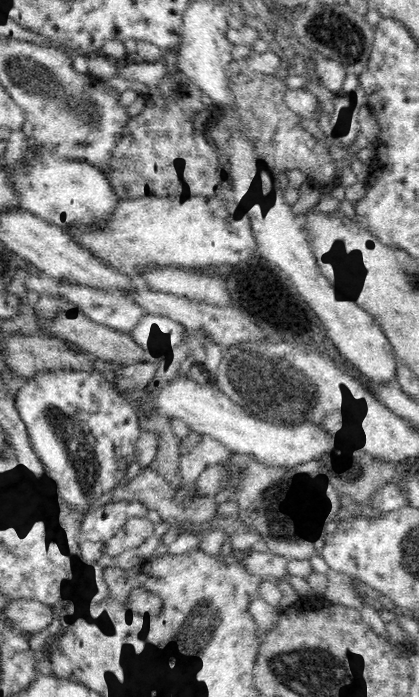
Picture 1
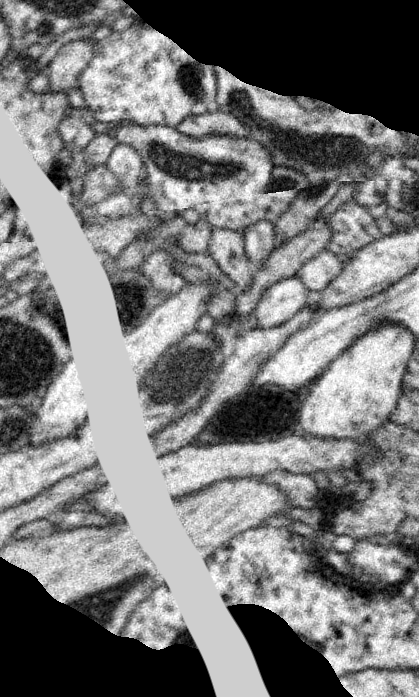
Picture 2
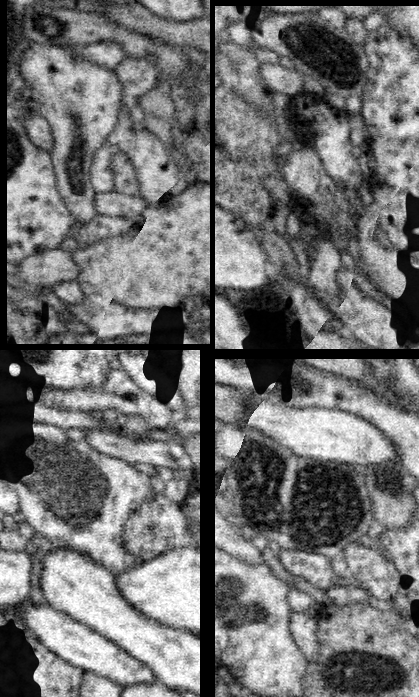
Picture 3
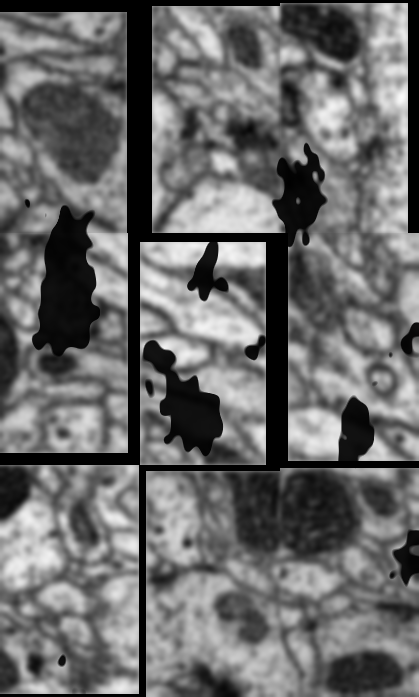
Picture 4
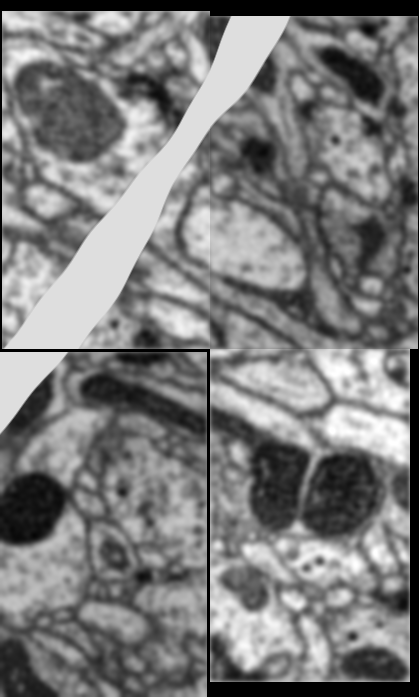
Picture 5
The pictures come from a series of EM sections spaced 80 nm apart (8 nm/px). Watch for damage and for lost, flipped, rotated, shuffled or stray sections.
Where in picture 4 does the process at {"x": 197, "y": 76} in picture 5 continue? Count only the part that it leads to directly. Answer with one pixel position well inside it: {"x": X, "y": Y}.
{"x": 194, "y": 21}

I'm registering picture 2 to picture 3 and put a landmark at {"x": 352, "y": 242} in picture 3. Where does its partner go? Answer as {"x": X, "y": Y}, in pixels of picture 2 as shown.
{"x": 289, "y": 526}

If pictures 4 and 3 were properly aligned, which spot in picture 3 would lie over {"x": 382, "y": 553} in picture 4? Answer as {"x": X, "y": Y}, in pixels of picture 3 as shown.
{"x": 397, "y": 550}

